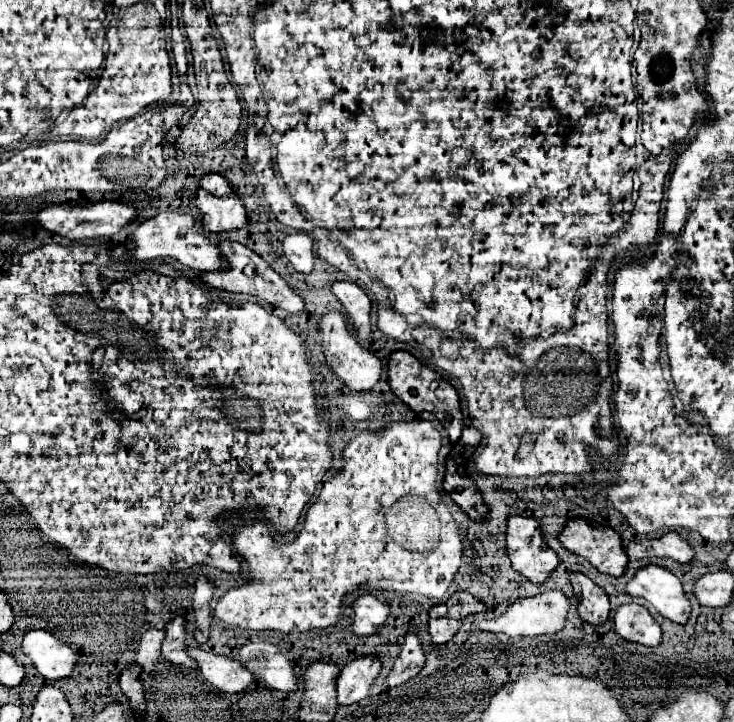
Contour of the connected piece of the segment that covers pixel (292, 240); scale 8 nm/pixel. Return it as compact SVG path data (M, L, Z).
M307 233L287 235L283 241L283 253L297 271L309 273L313 269L313 239Z

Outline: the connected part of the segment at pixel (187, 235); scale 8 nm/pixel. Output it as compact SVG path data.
M165 211L157 213L155 217L139 223L135 233L131 235L131 251L129 255L135 261L145 261L145 259L157 259L157 257L173 257L181 261L183 265L199 271L213 271L225 267L221 261L221 255L217 253L215 243L211 243L203 233L195 231L193 227L193 217L191 215L179 215L175 211Z

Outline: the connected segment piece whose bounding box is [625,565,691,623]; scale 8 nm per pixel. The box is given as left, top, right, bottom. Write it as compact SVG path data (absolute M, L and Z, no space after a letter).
M645 565L637 569L633 579L625 585L625 593L647 599L665 619L675 623L685 623L691 613L681 581L659 565Z

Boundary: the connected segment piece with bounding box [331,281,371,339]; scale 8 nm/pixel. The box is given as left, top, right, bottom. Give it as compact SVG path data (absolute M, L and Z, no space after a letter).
M335 281L331 285L331 291L341 301L351 325L357 331L357 335L361 339L367 339L371 335L371 321L369 321L371 299L363 293L361 287L357 287L351 281Z

